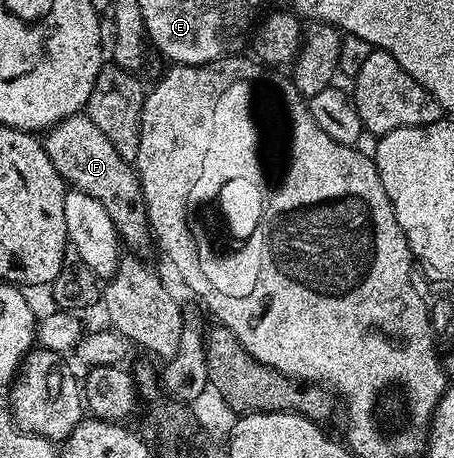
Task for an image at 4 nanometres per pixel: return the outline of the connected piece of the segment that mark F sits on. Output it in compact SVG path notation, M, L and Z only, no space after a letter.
M87 114L73 115L57 123L44 135L43 145L61 178L74 189L87 192L107 209L118 237L129 247L143 248L151 242L149 215L141 181L134 165L116 152L111 140Z

